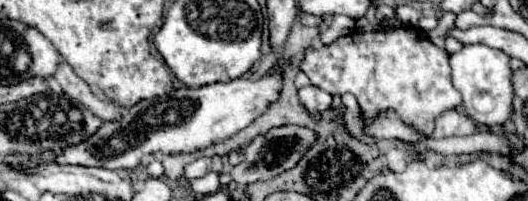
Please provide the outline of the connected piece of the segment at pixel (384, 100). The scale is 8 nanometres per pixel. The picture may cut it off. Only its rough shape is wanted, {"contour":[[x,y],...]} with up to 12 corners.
{"contour":[[415,28],[343,36],[301,70],[367,116],[425,134],[461,106],[449,54]]}

